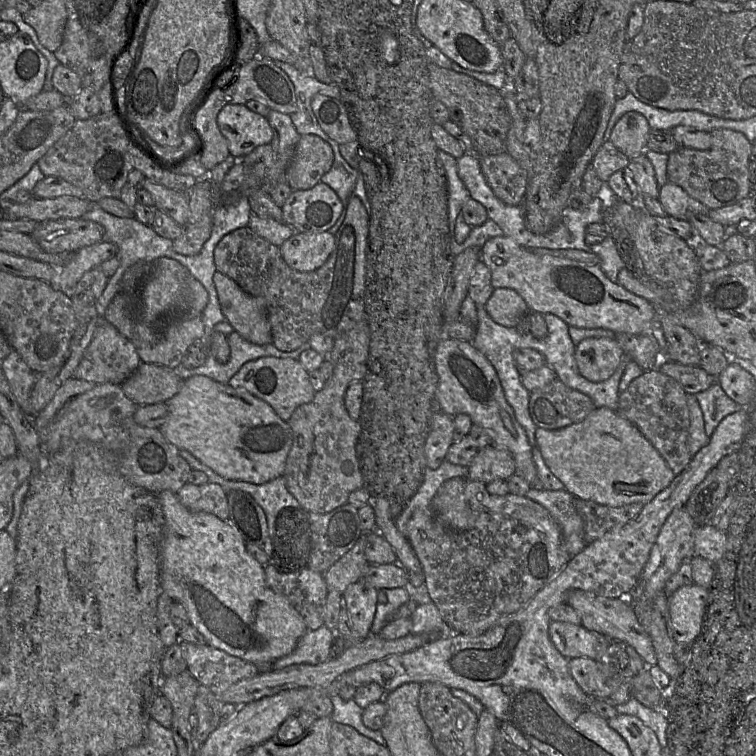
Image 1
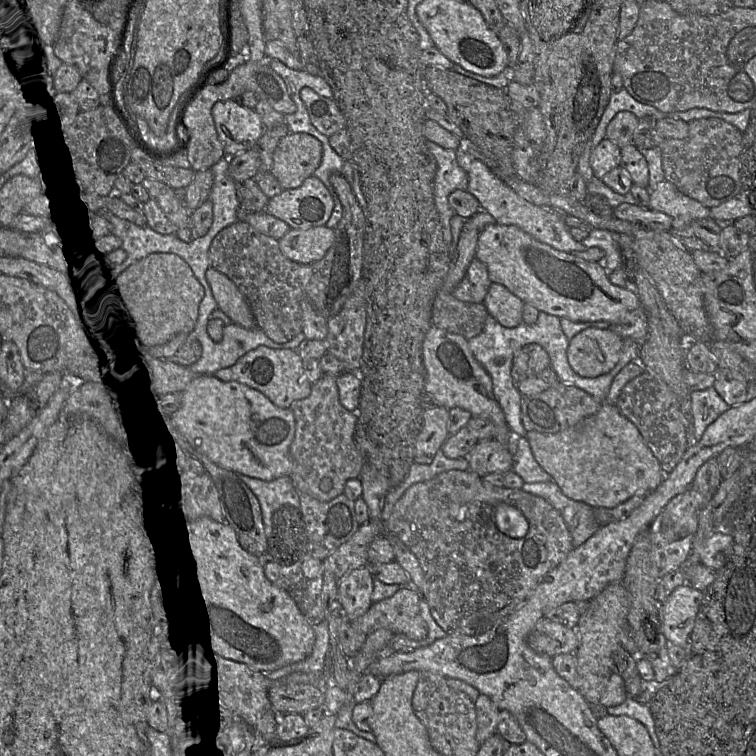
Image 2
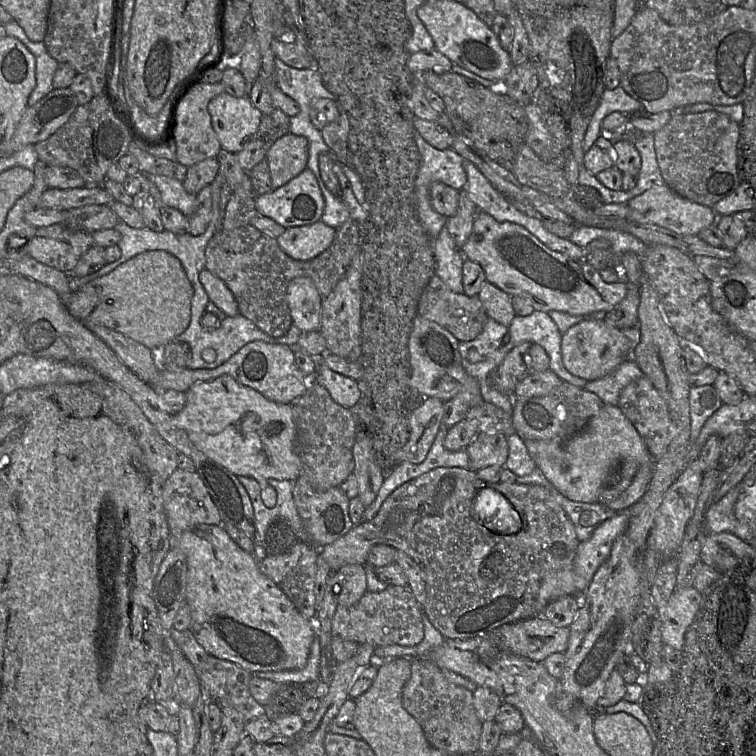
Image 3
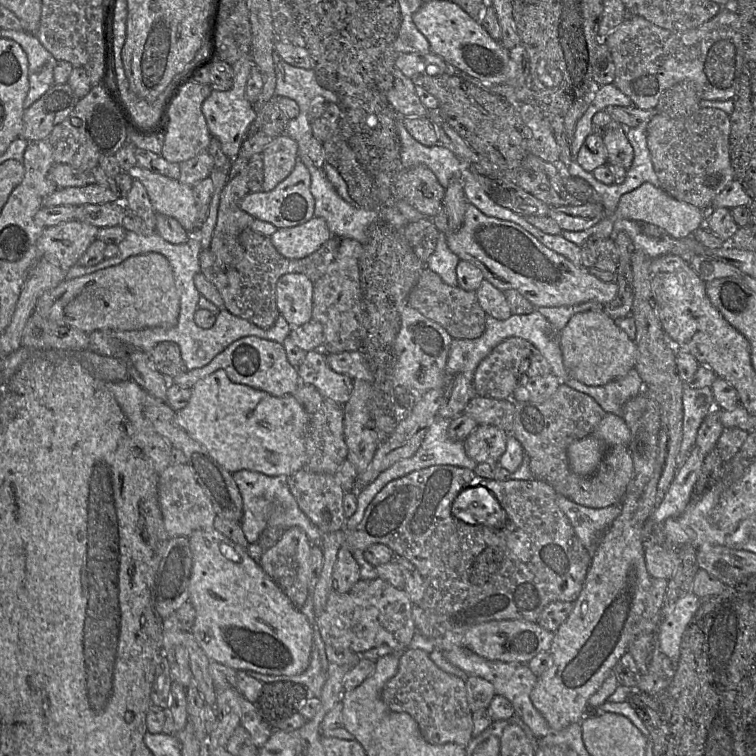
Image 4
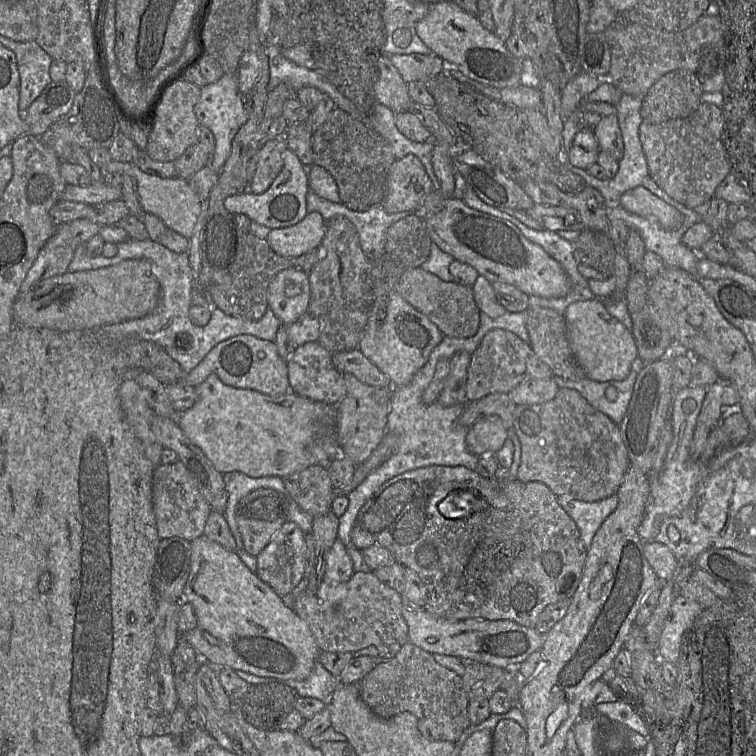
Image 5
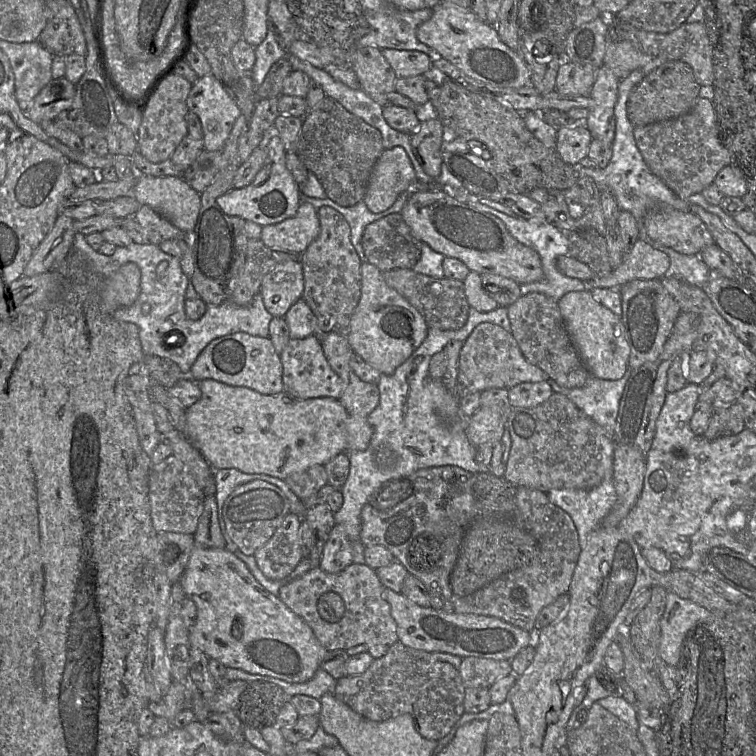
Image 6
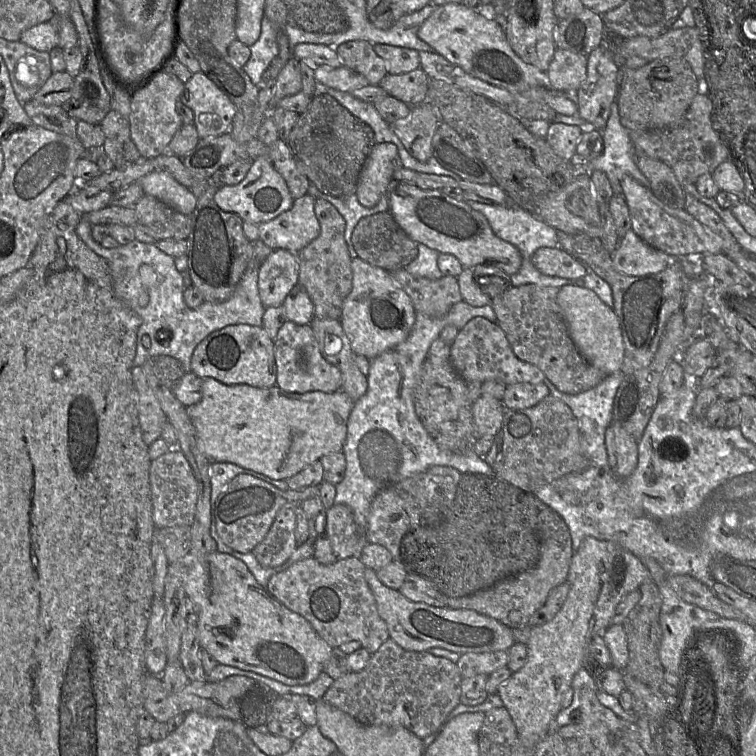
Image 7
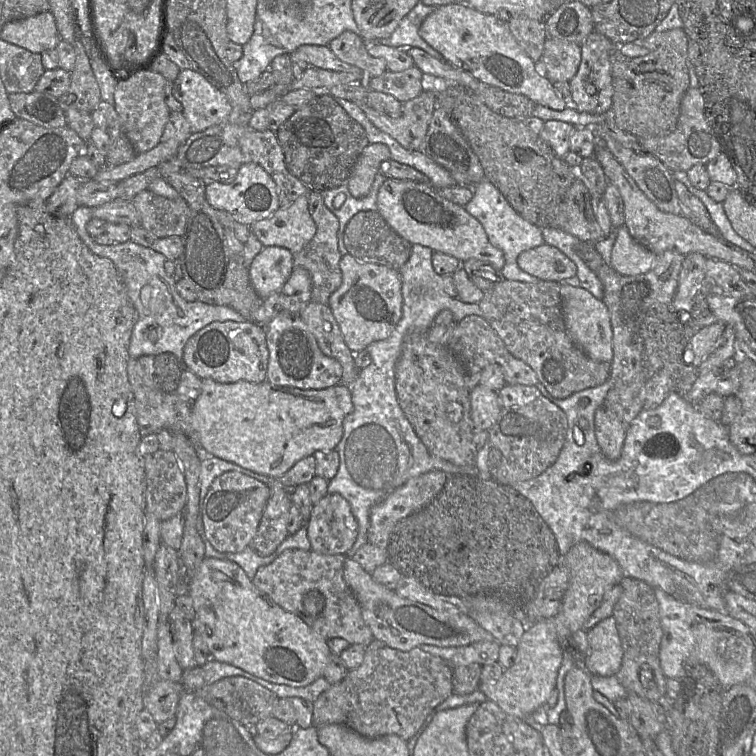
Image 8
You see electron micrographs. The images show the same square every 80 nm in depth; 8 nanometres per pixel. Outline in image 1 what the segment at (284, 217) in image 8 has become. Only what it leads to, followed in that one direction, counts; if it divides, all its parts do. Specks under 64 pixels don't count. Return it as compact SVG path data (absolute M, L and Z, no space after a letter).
M329 231L295 232L280 247L285 262L297 271L321 267L335 246L335 235Z

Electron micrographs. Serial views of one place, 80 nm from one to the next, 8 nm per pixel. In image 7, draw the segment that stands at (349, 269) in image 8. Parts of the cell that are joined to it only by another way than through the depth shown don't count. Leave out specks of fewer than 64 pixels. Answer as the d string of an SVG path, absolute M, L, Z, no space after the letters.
M353 258L352 290L343 302L340 324L353 352L373 360L395 348L409 336L416 319L416 310L408 295L391 278L390 273Z

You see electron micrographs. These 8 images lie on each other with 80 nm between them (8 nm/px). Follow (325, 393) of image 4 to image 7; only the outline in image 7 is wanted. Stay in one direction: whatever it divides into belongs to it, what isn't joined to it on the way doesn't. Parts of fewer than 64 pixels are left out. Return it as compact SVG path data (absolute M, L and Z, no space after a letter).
M285 321L273 342L277 366L276 384L279 388L298 394L314 391L333 393L341 390L342 374L322 356L310 325Z

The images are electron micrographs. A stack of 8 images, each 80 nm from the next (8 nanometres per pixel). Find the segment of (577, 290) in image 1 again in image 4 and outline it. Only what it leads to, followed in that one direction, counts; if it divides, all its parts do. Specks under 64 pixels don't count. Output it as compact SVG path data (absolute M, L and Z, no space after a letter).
M471 203L467 205L462 227L446 236L448 247L461 260L478 267L484 278L499 290L517 290L535 309L572 306L590 301L606 305L617 295L618 285L615 282L604 282L585 267L576 267L521 226L487 216Z

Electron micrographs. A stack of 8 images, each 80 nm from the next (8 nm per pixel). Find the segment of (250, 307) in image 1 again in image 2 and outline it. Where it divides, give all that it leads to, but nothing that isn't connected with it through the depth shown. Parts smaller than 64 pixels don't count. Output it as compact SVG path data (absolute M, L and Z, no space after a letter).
M209 267L206 279L211 287L218 308L226 314L233 323L246 329L256 327L255 318L249 304L235 283L226 275Z

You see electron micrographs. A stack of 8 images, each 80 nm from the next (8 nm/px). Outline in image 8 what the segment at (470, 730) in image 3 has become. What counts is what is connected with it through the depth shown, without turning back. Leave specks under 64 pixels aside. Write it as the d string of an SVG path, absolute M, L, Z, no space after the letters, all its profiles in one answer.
M373 640L365 647L362 664L349 670L341 682L331 685L313 702L313 726L318 728L326 724L340 724L368 739L397 735L408 741L423 730L424 723L436 707L454 693L453 675L454 667L450 662L419 647L400 651L382 641Z

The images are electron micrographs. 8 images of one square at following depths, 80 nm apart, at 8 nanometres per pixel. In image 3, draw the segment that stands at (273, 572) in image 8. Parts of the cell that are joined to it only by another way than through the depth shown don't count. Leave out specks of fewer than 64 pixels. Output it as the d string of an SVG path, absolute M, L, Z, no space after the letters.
M388 585L380 592L367 591L356 604L337 606L332 619L331 634L359 645L367 643L375 647L391 644L413 646L424 636L422 607L407 586Z

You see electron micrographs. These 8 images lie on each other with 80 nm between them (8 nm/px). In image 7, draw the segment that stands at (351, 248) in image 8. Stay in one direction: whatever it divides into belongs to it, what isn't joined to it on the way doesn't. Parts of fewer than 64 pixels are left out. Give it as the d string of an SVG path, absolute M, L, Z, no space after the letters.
M380 212L360 219L352 232L351 241L358 258L387 272L405 269L416 259L417 245L422 244L411 240L389 212Z

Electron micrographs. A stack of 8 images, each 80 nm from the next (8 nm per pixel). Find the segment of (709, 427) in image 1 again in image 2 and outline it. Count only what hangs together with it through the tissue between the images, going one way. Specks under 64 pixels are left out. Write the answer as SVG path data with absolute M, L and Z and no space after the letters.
M714 385L690 392L693 414L694 439L700 440L706 428L730 408L716 391Z

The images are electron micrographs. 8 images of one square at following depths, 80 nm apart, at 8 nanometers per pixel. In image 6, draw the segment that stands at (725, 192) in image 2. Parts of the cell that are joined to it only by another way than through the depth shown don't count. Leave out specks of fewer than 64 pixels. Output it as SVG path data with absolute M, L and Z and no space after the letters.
M699 97L685 115L669 120L662 120L646 126L634 127L634 138L651 172L679 198L687 200L691 195L702 193L711 184L719 171L733 164L732 156L719 138L716 113L712 101Z

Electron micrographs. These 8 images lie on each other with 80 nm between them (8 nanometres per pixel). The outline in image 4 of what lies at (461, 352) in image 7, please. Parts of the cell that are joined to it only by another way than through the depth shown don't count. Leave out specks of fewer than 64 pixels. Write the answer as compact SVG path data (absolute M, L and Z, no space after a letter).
M511 337L497 345L476 368L473 387L477 396L493 399L512 399L514 390L529 378L551 374L551 367L541 352L525 339Z

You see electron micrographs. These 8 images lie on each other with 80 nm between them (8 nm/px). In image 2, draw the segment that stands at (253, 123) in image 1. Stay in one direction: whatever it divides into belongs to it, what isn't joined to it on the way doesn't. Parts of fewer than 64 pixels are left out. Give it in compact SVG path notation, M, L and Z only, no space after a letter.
M235 100L218 101L212 108L212 116L226 156L234 156L254 147L266 127L255 109L242 106Z

